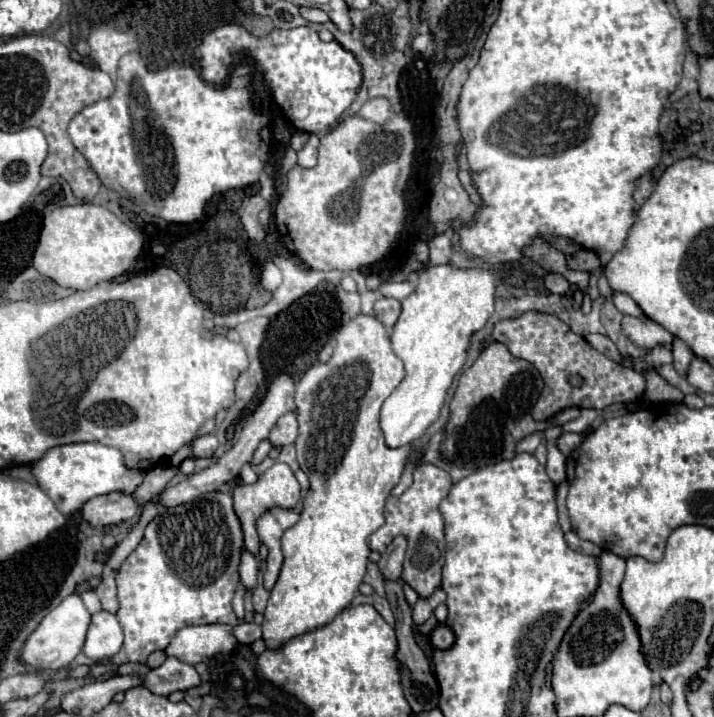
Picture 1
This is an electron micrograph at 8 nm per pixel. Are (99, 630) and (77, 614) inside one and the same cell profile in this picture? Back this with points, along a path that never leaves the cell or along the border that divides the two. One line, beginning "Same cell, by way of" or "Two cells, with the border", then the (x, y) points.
Two cells, with the border (82, 655), (85, 638), (88, 632), (89, 622), (91, 621), (91, 614)

